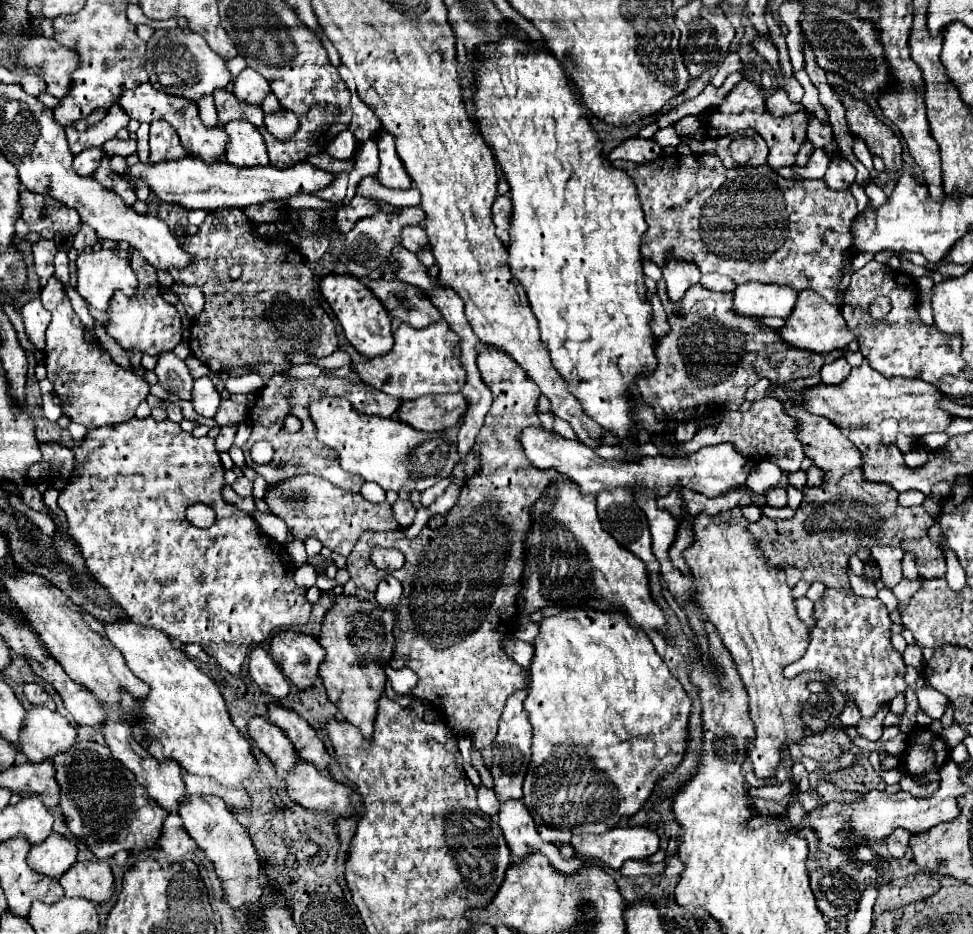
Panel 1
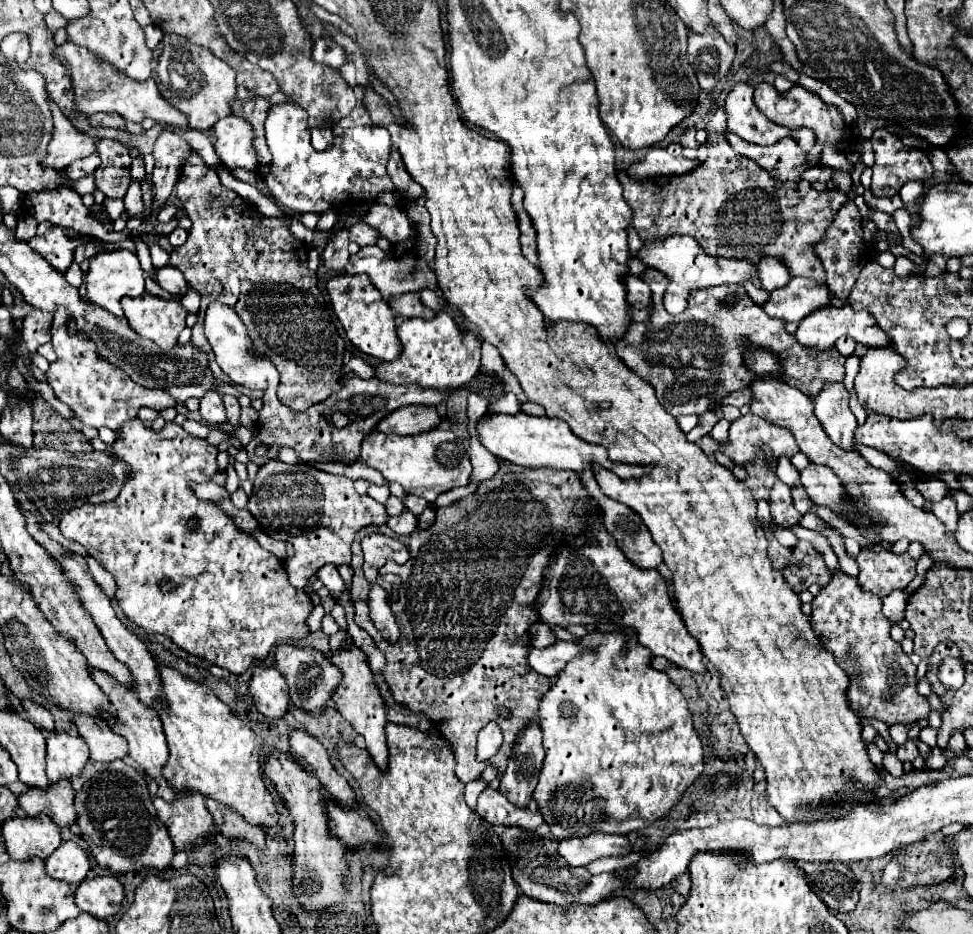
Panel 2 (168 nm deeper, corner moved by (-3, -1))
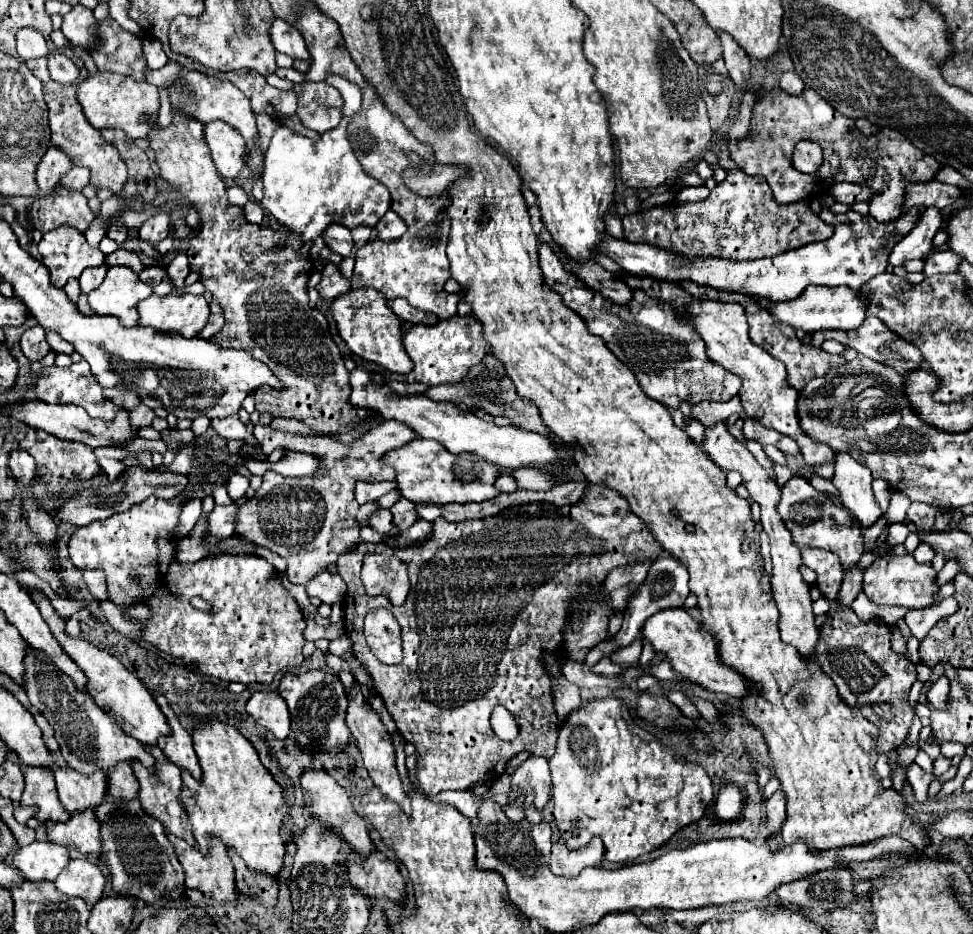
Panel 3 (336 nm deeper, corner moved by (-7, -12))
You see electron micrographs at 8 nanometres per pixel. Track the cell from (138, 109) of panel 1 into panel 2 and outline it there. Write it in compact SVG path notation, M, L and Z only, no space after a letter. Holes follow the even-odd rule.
M71 41L61 45L57 49L57 55L61 57L63 65L67 65L67 71L71 73L75 101L79 105L79 111L83 111L87 117L97 111L117 111L127 121L141 123L145 117L151 117L155 121L187 129L187 119L183 117L183 113L179 113L177 109L171 109L171 105L167 105L167 101L163 101L163 97L159 97L157 85L151 77L147 81L133 81L125 73L117 71L103 57L97 57L93 51L81 47L81 45L75 45Z

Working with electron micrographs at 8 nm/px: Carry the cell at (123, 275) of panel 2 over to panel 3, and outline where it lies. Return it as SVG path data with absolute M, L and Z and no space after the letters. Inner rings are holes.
M111 266L103 284L89 294L89 306L95 314L115 316L123 326L137 324L137 302L149 298L151 286L143 282L129 266Z

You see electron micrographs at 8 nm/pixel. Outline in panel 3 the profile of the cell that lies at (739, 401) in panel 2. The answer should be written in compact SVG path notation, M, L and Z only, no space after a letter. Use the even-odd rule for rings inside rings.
M735 396L729 402L723 404L715 404L715 402L701 402L699 406L693 406L691 416L697 418L705 428L709 428L715 422L725 422L725 418L729 418L731 414L739 414L743 410L741 400Z

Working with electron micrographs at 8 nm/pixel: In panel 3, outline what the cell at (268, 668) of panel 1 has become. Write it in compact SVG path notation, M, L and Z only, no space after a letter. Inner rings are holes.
M255 692L247 702L247 712L255 718L257 724L273 732L275 738L283 740L289 736L289 710L277 692Z

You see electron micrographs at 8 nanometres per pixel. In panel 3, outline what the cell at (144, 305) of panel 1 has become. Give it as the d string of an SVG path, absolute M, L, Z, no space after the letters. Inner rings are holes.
M151 294L147 300L139 302L139 324L151 326L159 332L171 332L181 336L197 336L207 324L209 304L205 296L193 294L169 294L157 296Z

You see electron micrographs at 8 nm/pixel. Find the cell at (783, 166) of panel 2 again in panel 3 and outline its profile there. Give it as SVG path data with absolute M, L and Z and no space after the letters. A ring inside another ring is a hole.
M777 88L759 98L753 108L750 128L751 132L745 140L729 146L731 158L745 174L763 176L779 204L807 200L817 188L817 174L803 174L791 164L793 148L801 140L817 142L823 148L825 174L819 174L819 180L833 182L835 174L841 172L841 182L857 182L873 190L869 214L879 222L895 220L901 214L903 188L907 180L931 180L939 170L939 162L915 148L899 130L881 128L879 136L865 138L857 130L853 118L839 114L809 88L805 88L801 96L789 96Z

